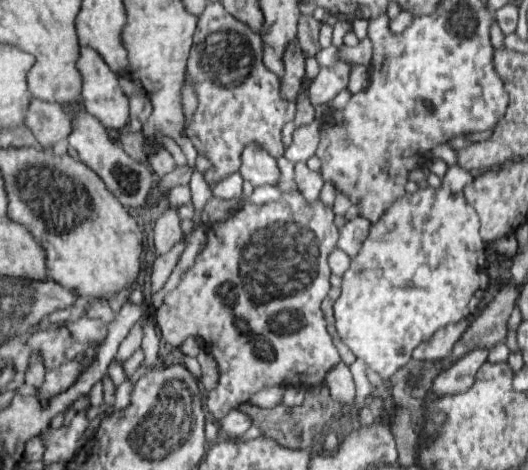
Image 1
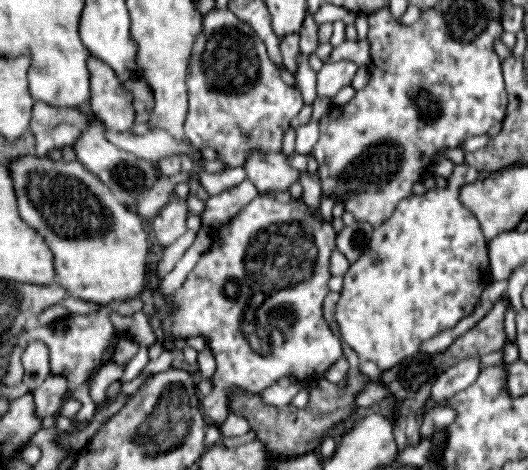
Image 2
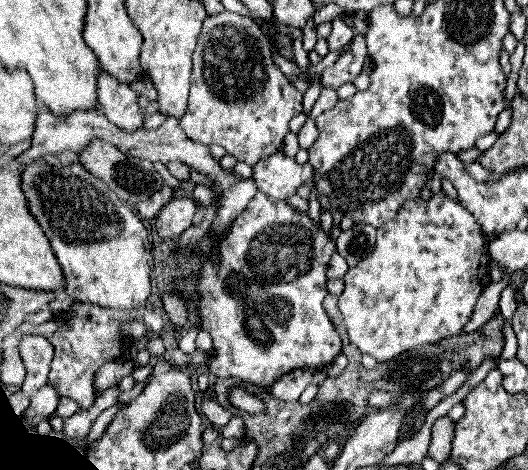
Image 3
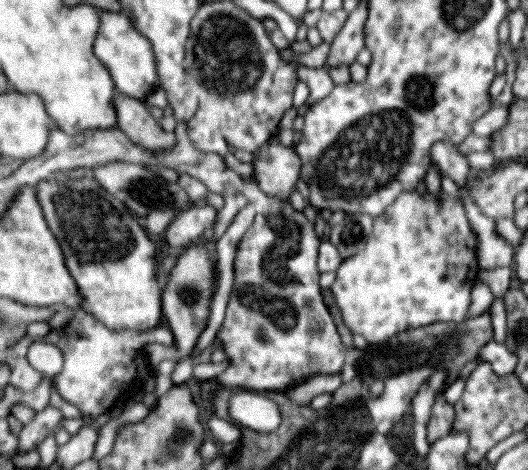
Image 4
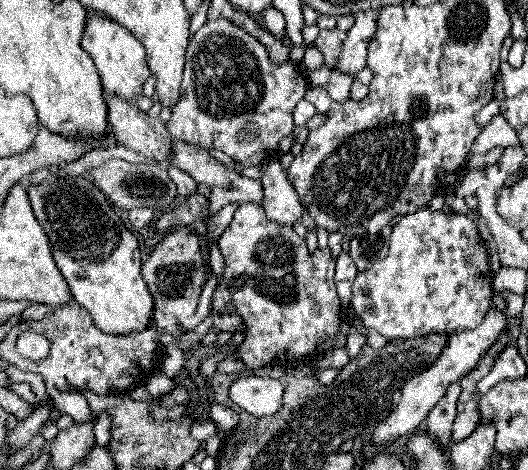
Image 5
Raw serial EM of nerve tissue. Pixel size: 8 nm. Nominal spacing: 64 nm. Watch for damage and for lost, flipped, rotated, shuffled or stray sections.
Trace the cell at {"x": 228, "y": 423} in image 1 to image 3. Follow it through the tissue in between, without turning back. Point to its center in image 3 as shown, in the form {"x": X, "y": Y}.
{"x": 236, "y": 429}

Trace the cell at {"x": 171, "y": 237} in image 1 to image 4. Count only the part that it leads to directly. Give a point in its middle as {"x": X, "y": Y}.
{"x": 187, "y": 228}

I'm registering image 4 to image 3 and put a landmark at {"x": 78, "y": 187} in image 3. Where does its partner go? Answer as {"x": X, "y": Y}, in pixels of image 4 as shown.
{"x": 86, "y": 199}

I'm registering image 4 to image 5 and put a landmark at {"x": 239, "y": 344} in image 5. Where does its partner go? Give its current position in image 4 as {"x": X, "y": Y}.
{"x": 238, "y": 361}

